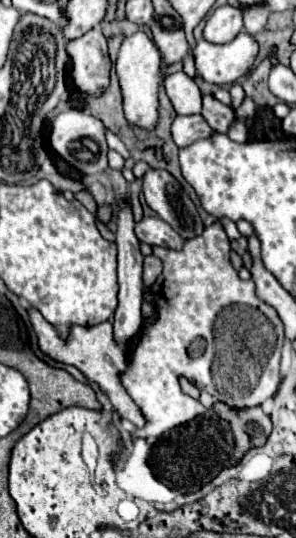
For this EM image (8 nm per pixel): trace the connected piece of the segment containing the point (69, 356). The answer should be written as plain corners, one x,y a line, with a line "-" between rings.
30,307
28,315
30,315
30,323
32,323
32,329
34,329
36,337
38,337
38,347
40,347
42,353
46,353
50,359
54,359
58,363
74,365
76,369
80,369
88,377
88,381
98,383
98,387
110,399
110,403
114,405
114,409
120,413
122,419
128,419
136,427
144,425
142,413
138,413
138,407
134,405
134,401
130,399
130,395
126,393
126,389
118,381
118,373
122,373
122,369
126,369
126,351
124,351
122,345
118,345
114,341
110,321
106,321
102,325
92,325
92,327
78,327
70,335
70,341
62,341
58,337
58,333
54,333
54,327
38,313
38,309

